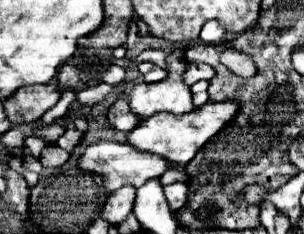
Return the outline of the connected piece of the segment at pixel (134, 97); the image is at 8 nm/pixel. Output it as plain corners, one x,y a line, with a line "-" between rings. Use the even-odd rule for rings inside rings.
175,49
167,57
169,75
167,79
159,83
141,83
131,89
131,111
145,119
155,113
171,113
171,115
183,115
193,109
191,103
191,91
183,83
183,71
185,71
185,57
183,49

